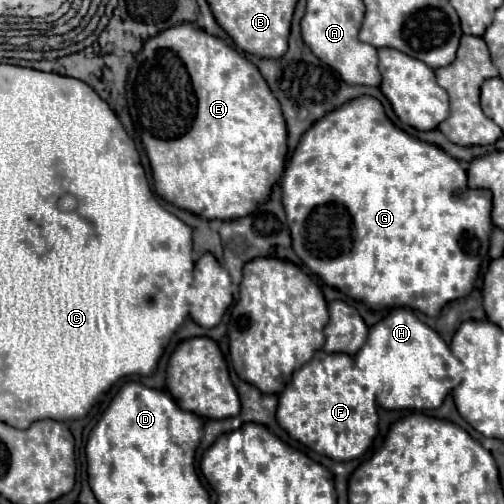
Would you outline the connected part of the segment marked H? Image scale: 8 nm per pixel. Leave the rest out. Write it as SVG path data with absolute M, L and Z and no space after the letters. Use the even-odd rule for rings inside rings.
M395 308L375 326L371 326L365 346L351 358L353 358L353 366L347 370L349 380L367 388L369 394L375 394L377 408L382 407L387 410L439 408L445 396L459 384L461 374L463 374L463 364L459 364L459 360L451 354L445 340L437 332L433 332L427 324L423 324L409 308Z

